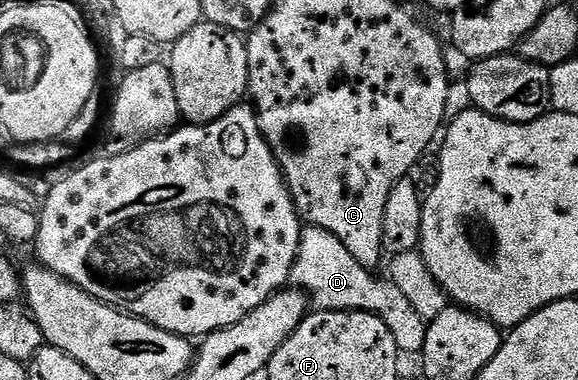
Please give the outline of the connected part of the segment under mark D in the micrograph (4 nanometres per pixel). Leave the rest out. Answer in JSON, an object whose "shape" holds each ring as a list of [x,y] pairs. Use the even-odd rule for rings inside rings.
{"shape":[[[305,226],[300,232],[300,248],[296,254],[296,264],[292,267],[291,282],[308,296],[321,311],[365,311],[377,315],[394,333],[394,341],[401,353],[423,352],[426,345],[428,323],[420,316],[418,309],[410,305],[410,300],[387,278],[379,279],[376,273],[363,267],[330,233],[321,227]]]}

